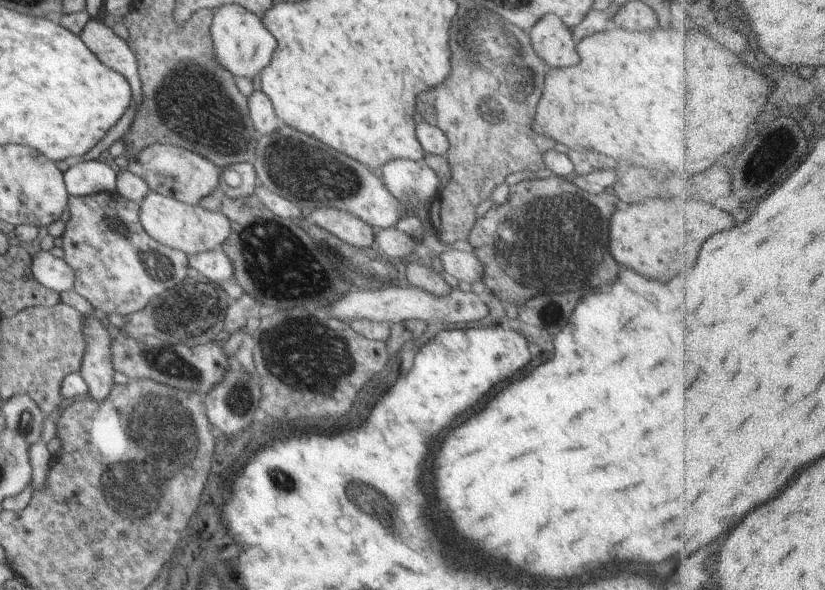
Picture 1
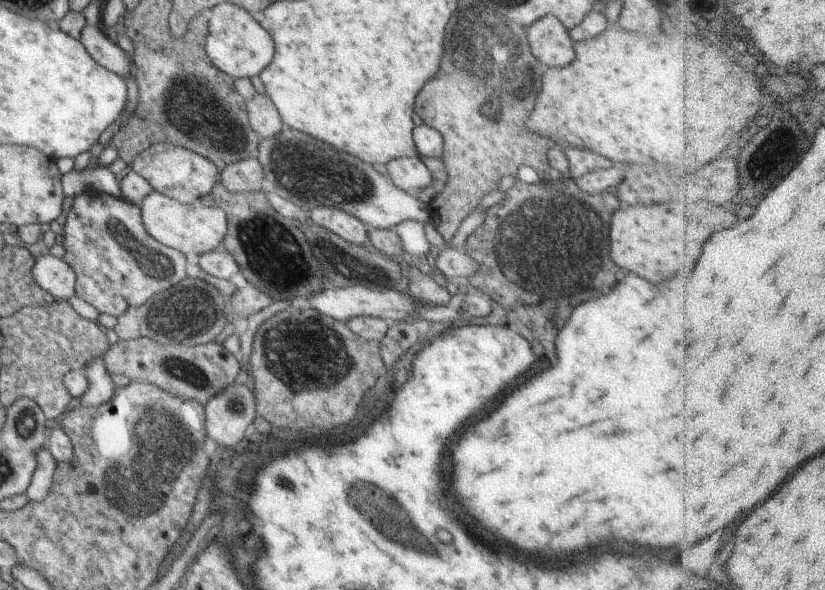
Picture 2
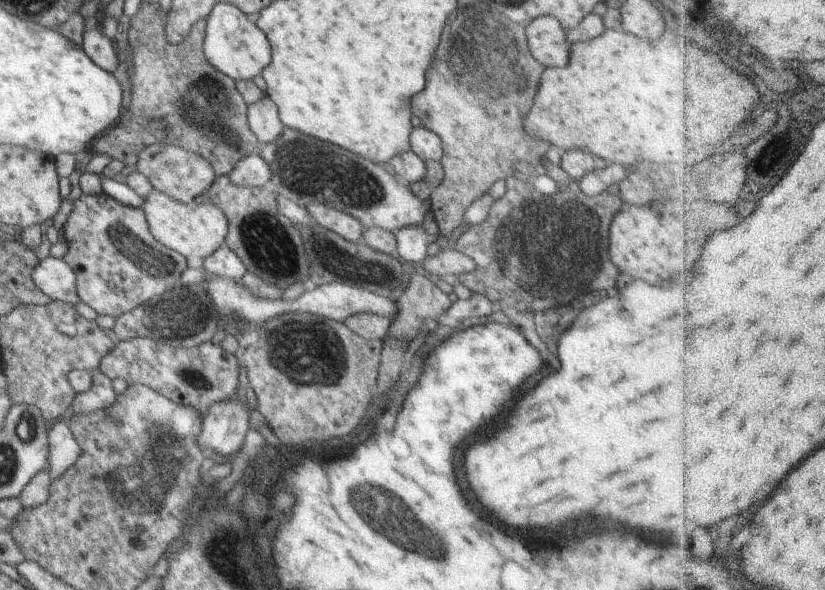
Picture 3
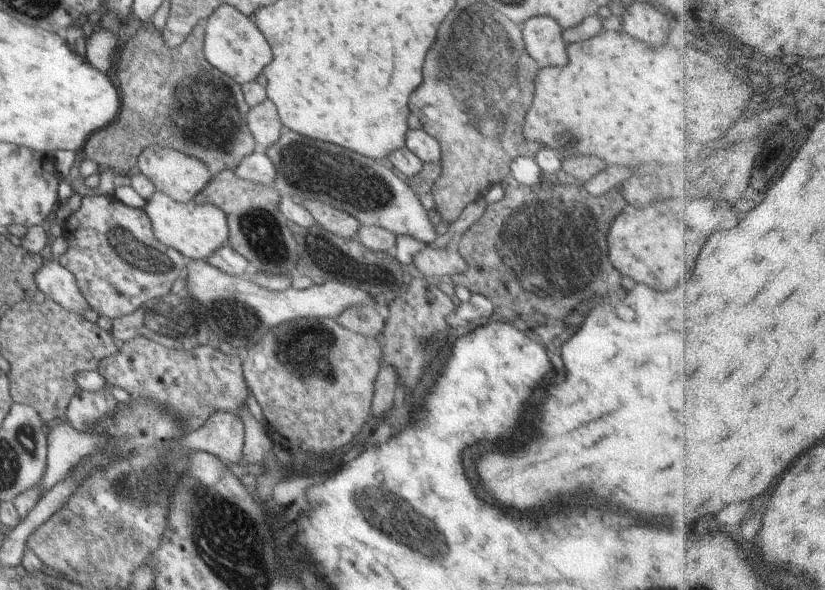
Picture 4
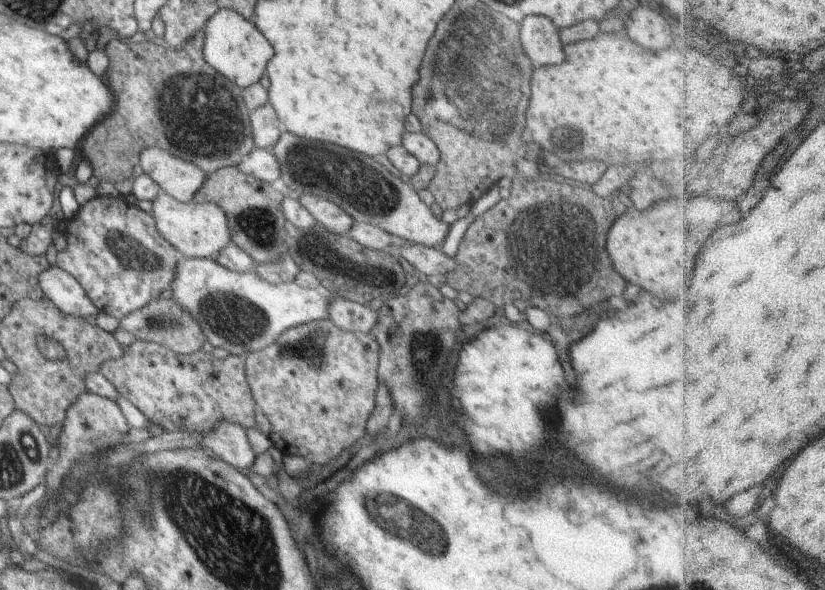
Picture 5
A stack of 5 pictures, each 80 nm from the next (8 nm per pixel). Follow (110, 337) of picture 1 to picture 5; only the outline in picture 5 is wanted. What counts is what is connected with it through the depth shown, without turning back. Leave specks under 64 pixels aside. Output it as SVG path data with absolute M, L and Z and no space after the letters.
M84 391L83 393L80 393L78 395L78 398L74 399L74 402L71 402L70 408L67 410L67 413L65 414L65 419L62 422L62 430L59 433L59 442L58 444L60 445L60 458L52 464L52 468L48 470L47 472L47 478L46 478L46 484L47 484L47 494L46 497L49 497L51 495L51 491L58 490L60 486L60 482L62 482L62 479L68 472L70 472L70 468L72 468L72 464L76 462L83 454L86 453L92 453L92 452L100 452L101 450L106 450L106 448L110 448L111 446L116 446L119 444L126 444L126 443L121 443L121 436L126 435L127 431L130 429L129 424L127 423L126 419L124 418L124 415L122 415L122 411L120 411L120 407L118 407L118 404L116 401L108 399L107 397L100 396L99 394L96 393L91 393L90 391Z

